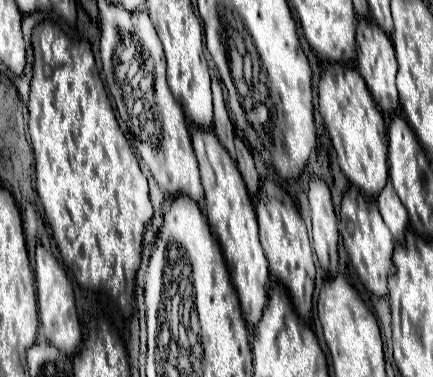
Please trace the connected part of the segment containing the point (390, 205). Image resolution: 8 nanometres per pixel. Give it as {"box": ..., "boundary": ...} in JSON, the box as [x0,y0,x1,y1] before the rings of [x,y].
{"box":[377,182,409,242],"boundary":[[[387,182],[387,186],[377,196],[377,206],[379,206],[381,216],[383,216],[385,224],[389,226],[393,238],[397,242],[405,240],[405,230],[407,230],[407,224],[409,224],[409,216],[407,216],[407,210],[405,210],[403,202],[399,200],[391,182]]]}

